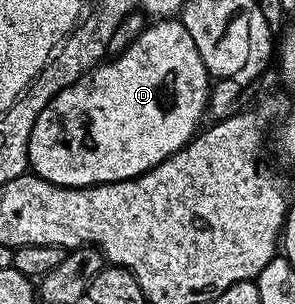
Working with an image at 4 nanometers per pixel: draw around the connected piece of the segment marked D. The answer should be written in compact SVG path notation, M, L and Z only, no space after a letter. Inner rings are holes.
M156 20L148 24L133 43L129 43L126 53L96 65L91 72L77 79L77 83L65 87L65 91L61 91L57 99L51 100L49 107L37 115L37 123L33 123L27 144L30 172L54 185L74 189L140 177L186 147L195 136L200 128L199 120L207 113L212 84L205 63L201 63L201 55L197 55L197 47L189 31L185 31L182 20Z

